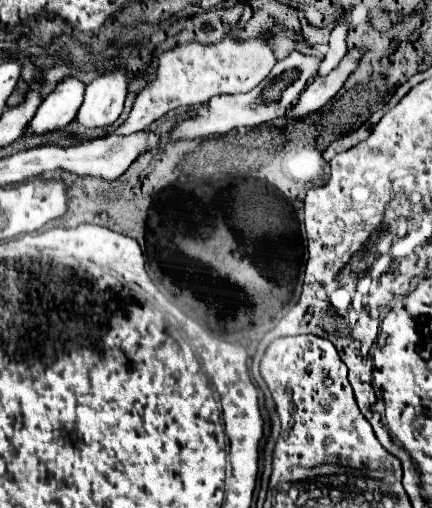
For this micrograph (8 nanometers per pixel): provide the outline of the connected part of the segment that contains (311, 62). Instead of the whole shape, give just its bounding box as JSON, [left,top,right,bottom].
[168,50,322,142]

